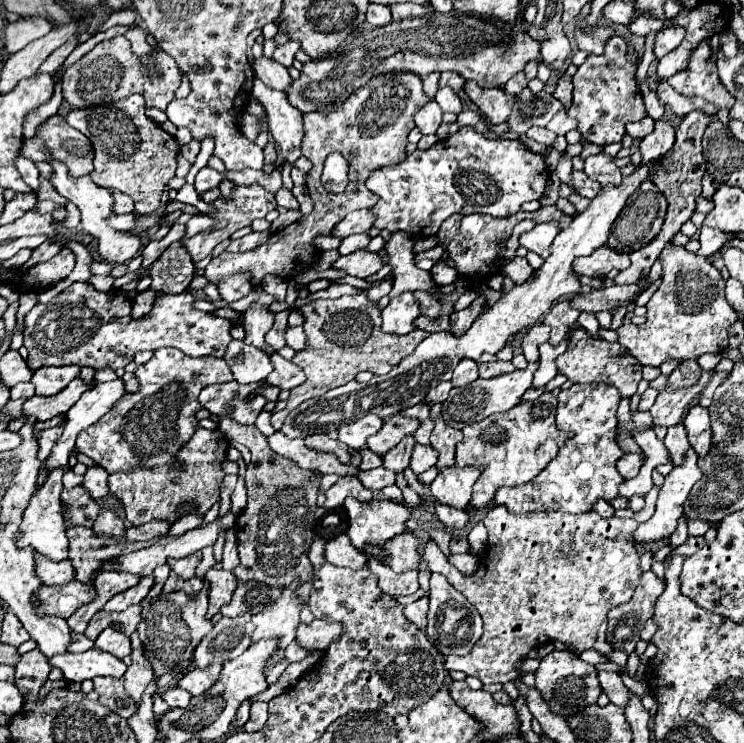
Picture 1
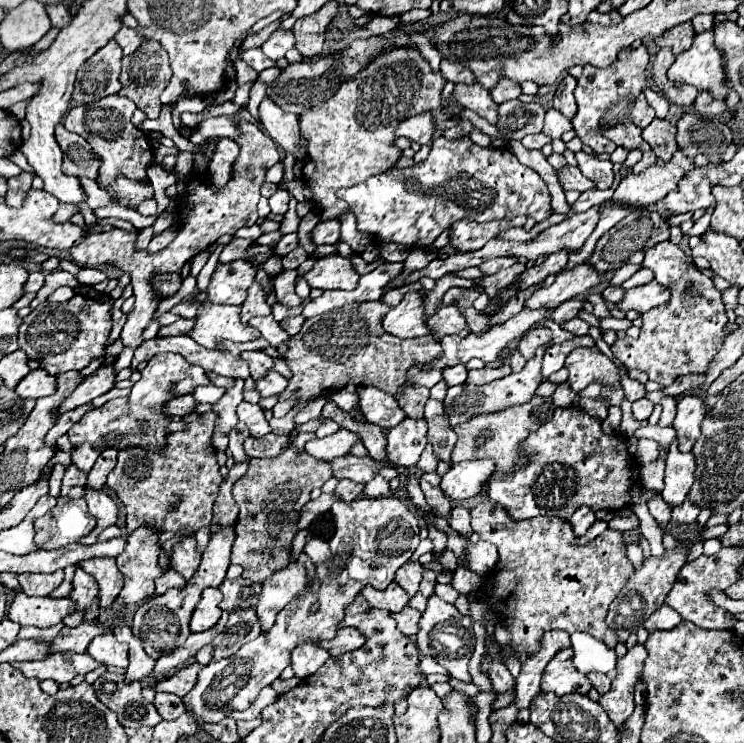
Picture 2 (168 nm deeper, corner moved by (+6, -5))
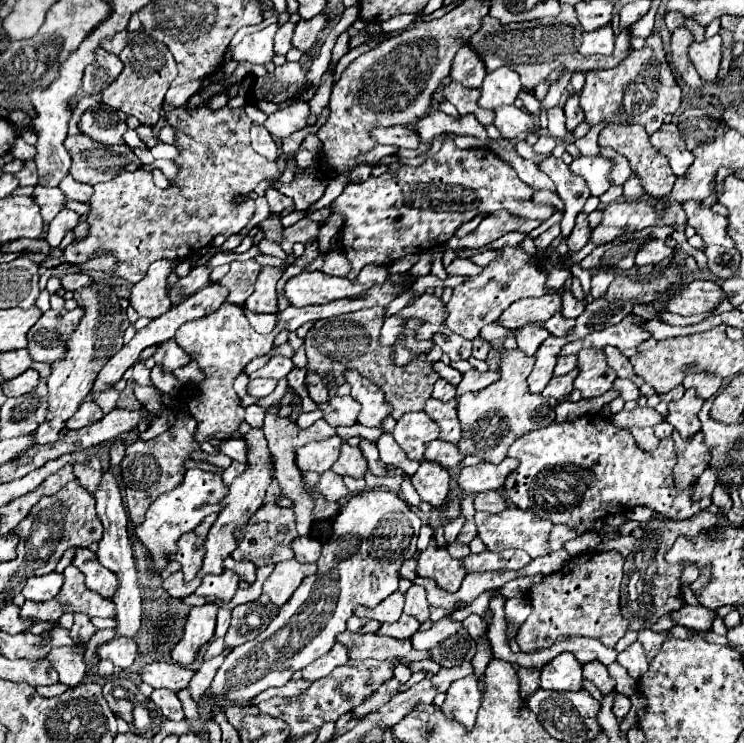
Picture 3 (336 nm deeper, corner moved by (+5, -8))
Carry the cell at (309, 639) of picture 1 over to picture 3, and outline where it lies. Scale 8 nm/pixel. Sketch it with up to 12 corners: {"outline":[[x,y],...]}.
{"outline":[[343,632],[341,644],[357,660],[423,660],[411,640]]}

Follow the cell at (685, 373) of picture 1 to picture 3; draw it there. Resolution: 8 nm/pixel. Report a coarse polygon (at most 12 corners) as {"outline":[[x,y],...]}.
{"outline":[[689,374],[685,390],[693,388],[707,400],[719,392],[723,380],[707,374]]}

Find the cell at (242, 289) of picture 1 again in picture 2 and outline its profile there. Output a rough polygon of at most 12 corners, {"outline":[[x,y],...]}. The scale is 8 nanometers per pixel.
{"outline":[[240,259],[210,279],[212,303],[242,305],[256,269]]}

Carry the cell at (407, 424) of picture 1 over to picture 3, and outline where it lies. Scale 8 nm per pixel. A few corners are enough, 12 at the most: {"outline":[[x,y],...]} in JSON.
{"outline":[[425,412],[397,420],[393,438],[409,460],[423,460],[425,444],[439,436]]}

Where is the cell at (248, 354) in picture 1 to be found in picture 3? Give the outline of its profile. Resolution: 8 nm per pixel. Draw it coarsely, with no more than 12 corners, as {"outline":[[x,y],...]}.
{"outline":[[273,356],[251,378],[285,378],[291,358]]}

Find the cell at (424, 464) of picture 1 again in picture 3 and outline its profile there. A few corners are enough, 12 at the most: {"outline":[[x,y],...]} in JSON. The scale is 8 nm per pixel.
{"outline":[[433,440],[425,446],[423,460],[443,468],[457,466],[465,456],[455,444]]}

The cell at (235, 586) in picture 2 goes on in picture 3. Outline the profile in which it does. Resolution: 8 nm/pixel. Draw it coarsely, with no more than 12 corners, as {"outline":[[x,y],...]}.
{"outline":[[231,570],[205,576],[197,596],[215,596],[229,604],[239,588]]}

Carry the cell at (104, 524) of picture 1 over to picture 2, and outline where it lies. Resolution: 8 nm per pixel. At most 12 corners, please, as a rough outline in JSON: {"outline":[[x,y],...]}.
{"outline":[[86,487],[88,511],[96,529],[82,545],[94,545],[102,529],[116,525],[118,505],[102,489]]}

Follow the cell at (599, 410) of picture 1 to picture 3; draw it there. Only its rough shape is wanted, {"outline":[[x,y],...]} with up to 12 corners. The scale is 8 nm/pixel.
{"outline":[[601,416],[515,440],[505,498],[553,524],[649,506],[685,520],[673,438]]}

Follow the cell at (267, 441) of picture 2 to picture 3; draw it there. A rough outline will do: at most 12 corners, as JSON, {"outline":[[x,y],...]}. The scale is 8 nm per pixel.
{"outline":[[243,438],[221,444],[231,460],[247,462],[249,446]]}

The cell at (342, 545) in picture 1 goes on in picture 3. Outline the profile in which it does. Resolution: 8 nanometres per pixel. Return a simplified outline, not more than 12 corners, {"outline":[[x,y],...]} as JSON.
{"outline":[[311,536],[293,542],[299,562],[317,562],[321,542]]}

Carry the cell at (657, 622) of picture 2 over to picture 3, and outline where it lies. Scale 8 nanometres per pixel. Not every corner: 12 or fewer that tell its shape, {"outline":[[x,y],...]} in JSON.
{"outline":[[683,604],[669,616],[679,626],[709,630],[715,612]]}

